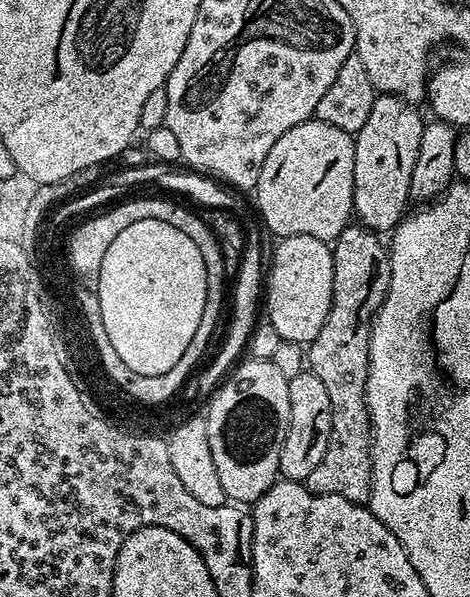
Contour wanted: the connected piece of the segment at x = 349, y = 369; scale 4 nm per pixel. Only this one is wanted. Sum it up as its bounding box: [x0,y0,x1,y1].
[303,224,389,504]

